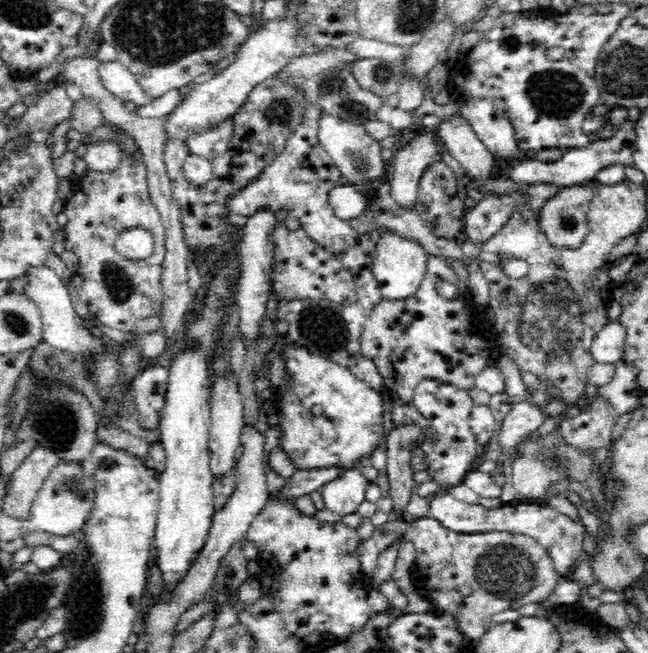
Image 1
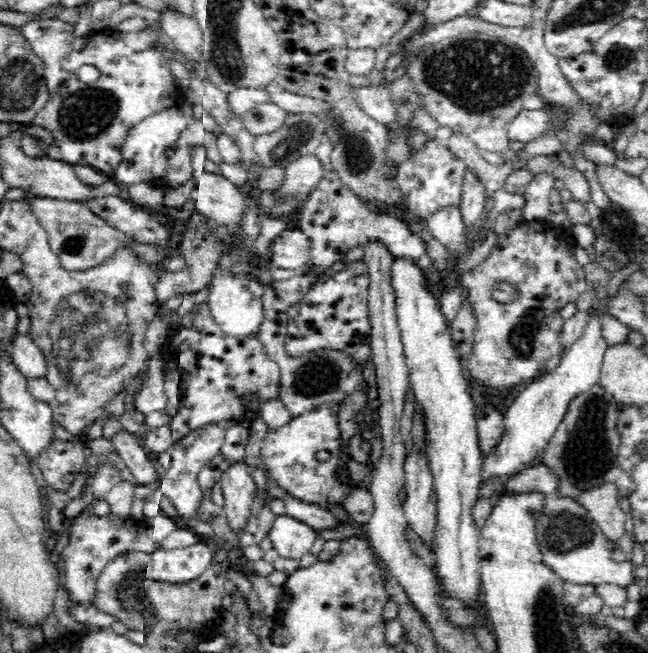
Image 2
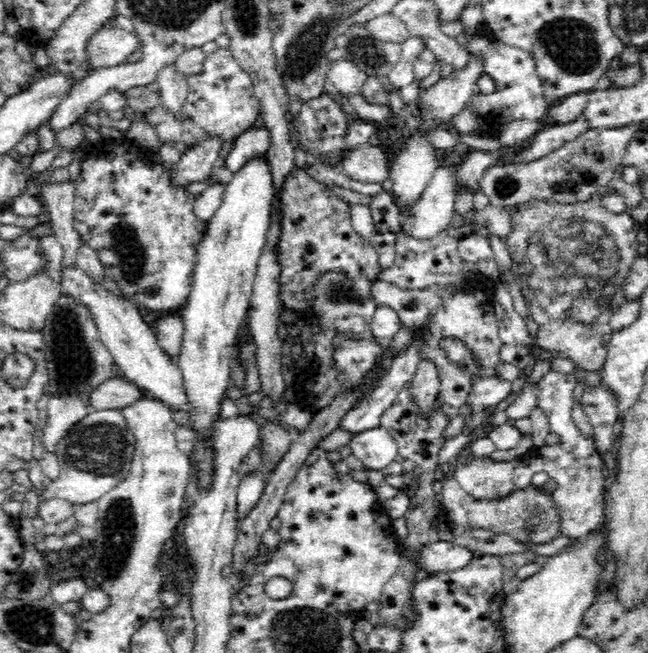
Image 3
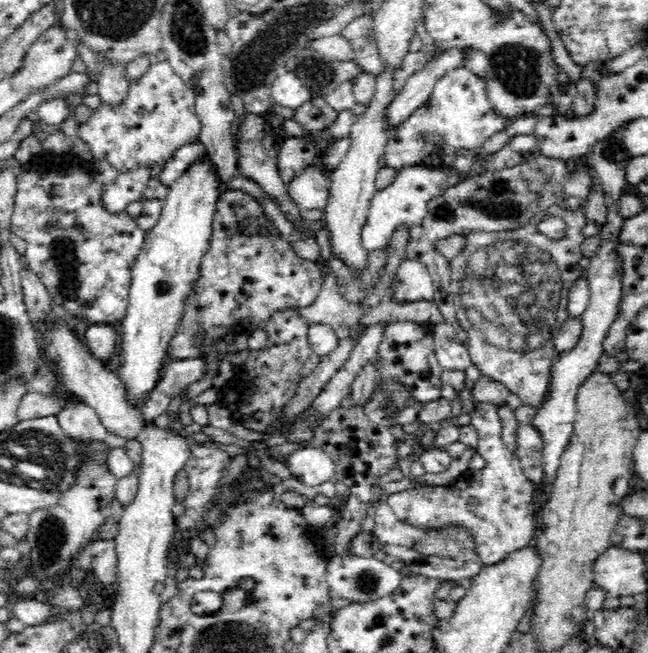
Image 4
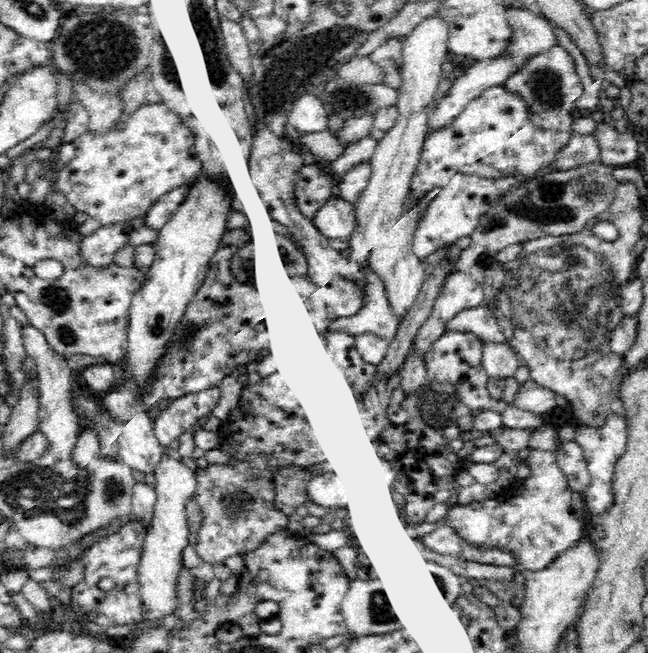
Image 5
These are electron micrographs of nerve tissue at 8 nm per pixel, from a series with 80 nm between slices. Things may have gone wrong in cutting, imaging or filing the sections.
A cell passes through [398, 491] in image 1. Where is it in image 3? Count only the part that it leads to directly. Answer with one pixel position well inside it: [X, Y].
[426, 385]

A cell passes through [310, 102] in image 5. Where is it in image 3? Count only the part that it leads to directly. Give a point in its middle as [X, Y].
[345, 76]

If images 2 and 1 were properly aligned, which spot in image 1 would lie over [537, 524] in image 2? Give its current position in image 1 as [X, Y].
[102, 477]

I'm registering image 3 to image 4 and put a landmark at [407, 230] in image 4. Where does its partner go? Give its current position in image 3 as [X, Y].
[469, 207]

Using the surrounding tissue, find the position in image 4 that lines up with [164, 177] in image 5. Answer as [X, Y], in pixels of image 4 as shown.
[169, 135]

